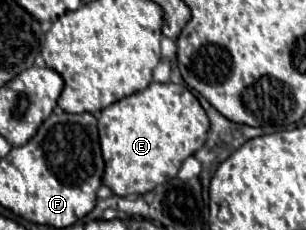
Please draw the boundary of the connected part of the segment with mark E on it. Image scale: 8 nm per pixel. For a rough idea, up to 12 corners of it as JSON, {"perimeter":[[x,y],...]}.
{"perimeter":[[151,83],[99,115],[103,185],[171,181],[203,147],[185,85]]}

